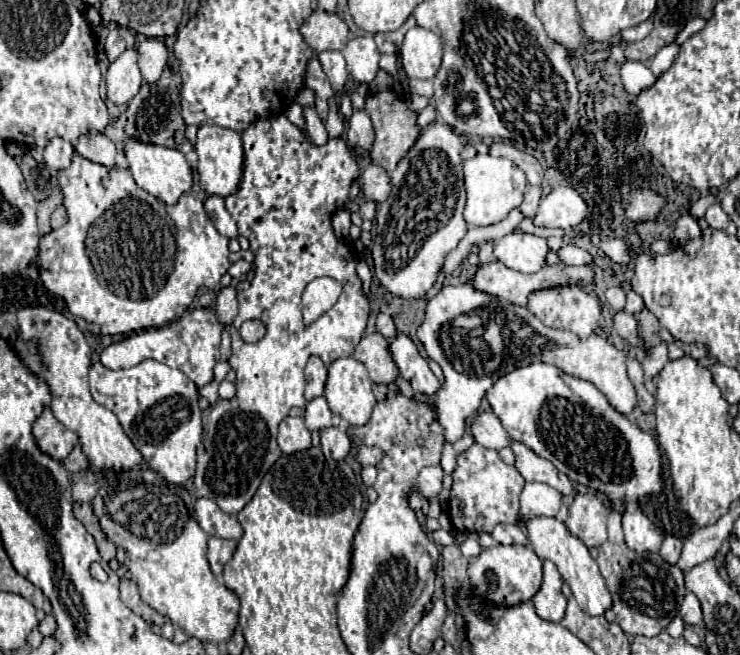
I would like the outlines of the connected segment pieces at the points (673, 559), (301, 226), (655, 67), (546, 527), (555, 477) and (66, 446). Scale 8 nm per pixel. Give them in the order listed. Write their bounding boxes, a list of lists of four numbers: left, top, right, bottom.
[[661,534,683,564],[195,114,369,514],[651,44,679,76],[525,518,611,616],[511,442,575,496],[33,408,79,460]]

